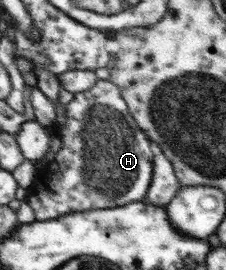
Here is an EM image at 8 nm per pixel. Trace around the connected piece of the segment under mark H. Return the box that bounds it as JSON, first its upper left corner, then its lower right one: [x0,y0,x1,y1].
[26,80,155,221]

